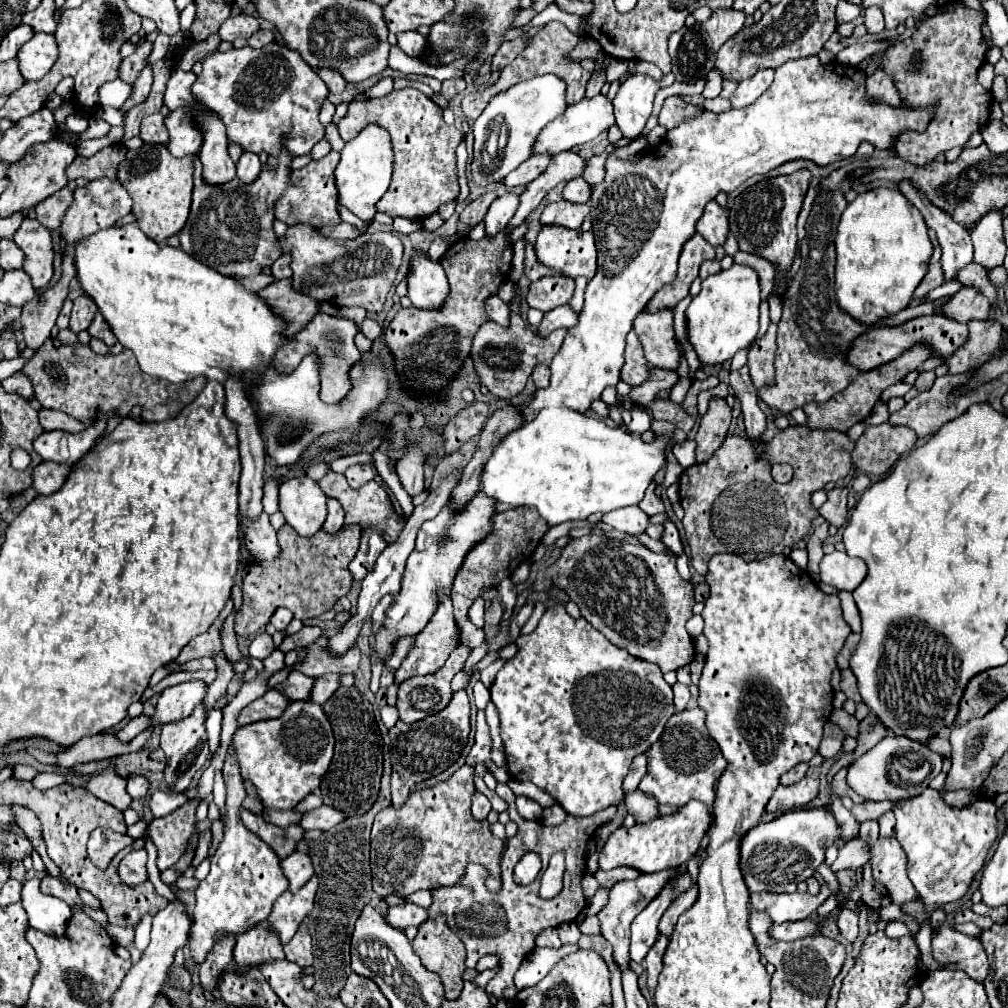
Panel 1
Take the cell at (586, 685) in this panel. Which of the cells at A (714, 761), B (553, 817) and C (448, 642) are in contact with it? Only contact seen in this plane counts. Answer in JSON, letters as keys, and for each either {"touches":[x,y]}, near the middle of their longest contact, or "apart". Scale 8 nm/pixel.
{"A":{"touches":[661,733]},"B":{"touches":[562,807]},"C":"apart"}

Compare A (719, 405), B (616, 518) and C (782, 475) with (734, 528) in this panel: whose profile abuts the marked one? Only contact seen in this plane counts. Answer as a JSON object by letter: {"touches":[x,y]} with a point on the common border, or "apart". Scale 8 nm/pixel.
{"A":{"touches":[713,453]},"B":"apart","C":{"touches":[780,463]}}

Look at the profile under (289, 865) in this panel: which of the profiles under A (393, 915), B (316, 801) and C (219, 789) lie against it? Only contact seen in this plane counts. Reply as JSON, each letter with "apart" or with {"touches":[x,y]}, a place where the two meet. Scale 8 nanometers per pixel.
{"A":"apart","B":"apart","C":"apart"}

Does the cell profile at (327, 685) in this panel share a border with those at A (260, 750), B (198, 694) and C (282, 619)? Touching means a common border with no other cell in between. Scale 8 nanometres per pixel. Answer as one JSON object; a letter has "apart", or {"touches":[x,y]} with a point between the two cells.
{"A":{"touches":[314,702]},"B":"apart","C":"apart"}

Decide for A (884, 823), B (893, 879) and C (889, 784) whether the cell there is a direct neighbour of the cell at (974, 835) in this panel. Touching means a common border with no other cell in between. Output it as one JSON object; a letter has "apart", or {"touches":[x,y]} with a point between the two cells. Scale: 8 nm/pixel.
{"A":{"touches":[894,824]},"B":{"touches":[906,867]},"C":{"touches":[912,796]}}

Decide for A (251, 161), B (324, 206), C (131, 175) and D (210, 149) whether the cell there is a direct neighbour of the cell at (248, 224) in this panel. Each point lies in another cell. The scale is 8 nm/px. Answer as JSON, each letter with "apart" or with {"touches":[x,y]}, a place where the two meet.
{"A":{"touches":[250,182]},"B":{"touches":[280,194]},"C":{"touches":[191,195]},"D":{"touches":[203,177]}}

